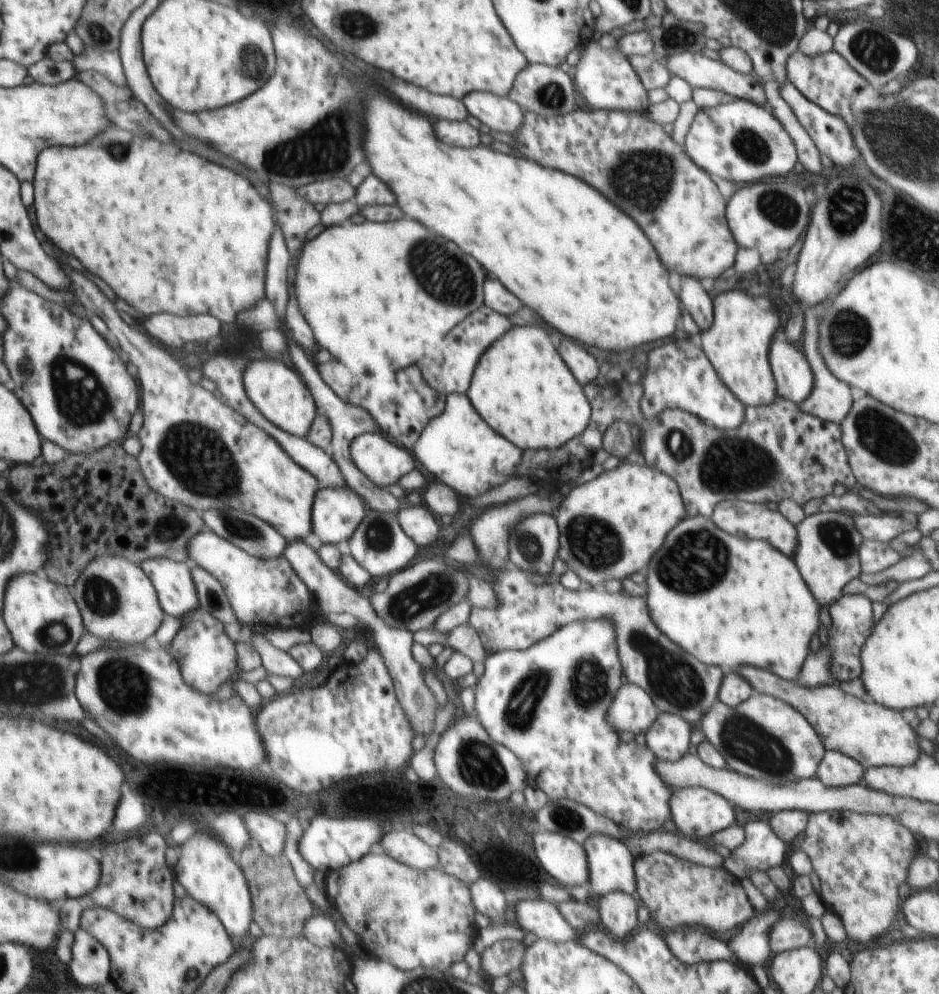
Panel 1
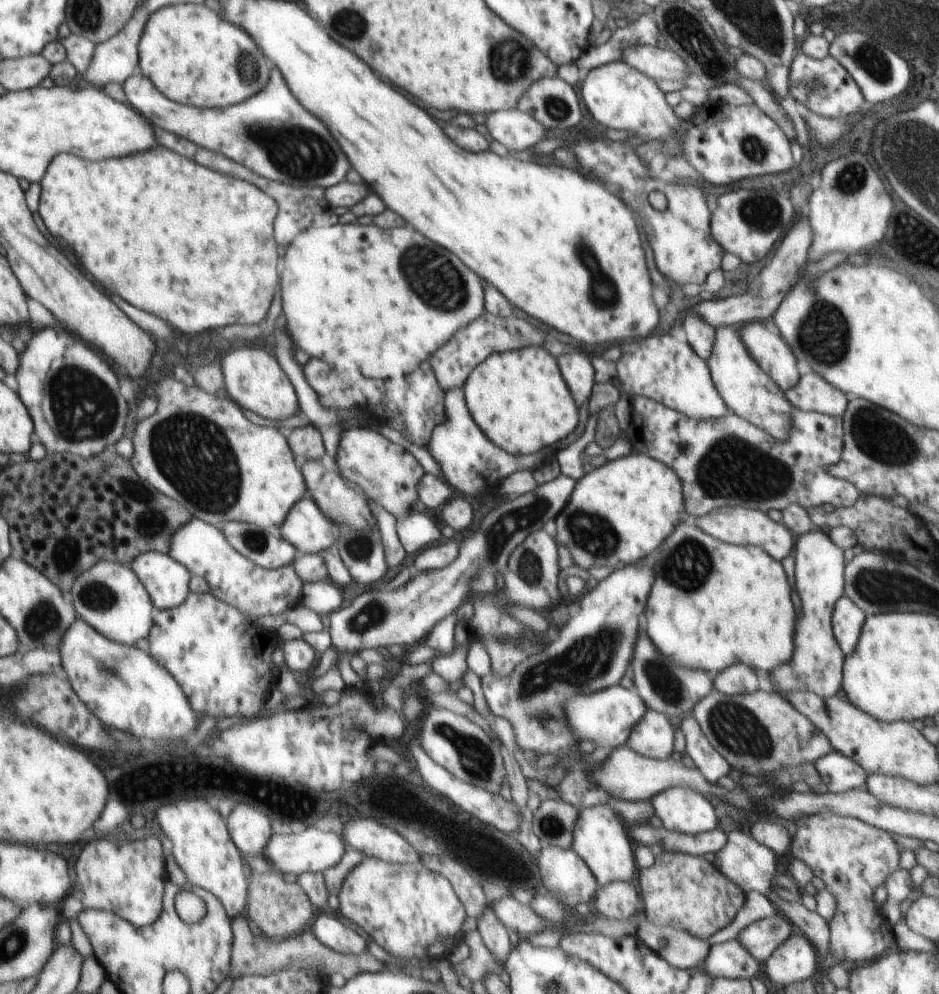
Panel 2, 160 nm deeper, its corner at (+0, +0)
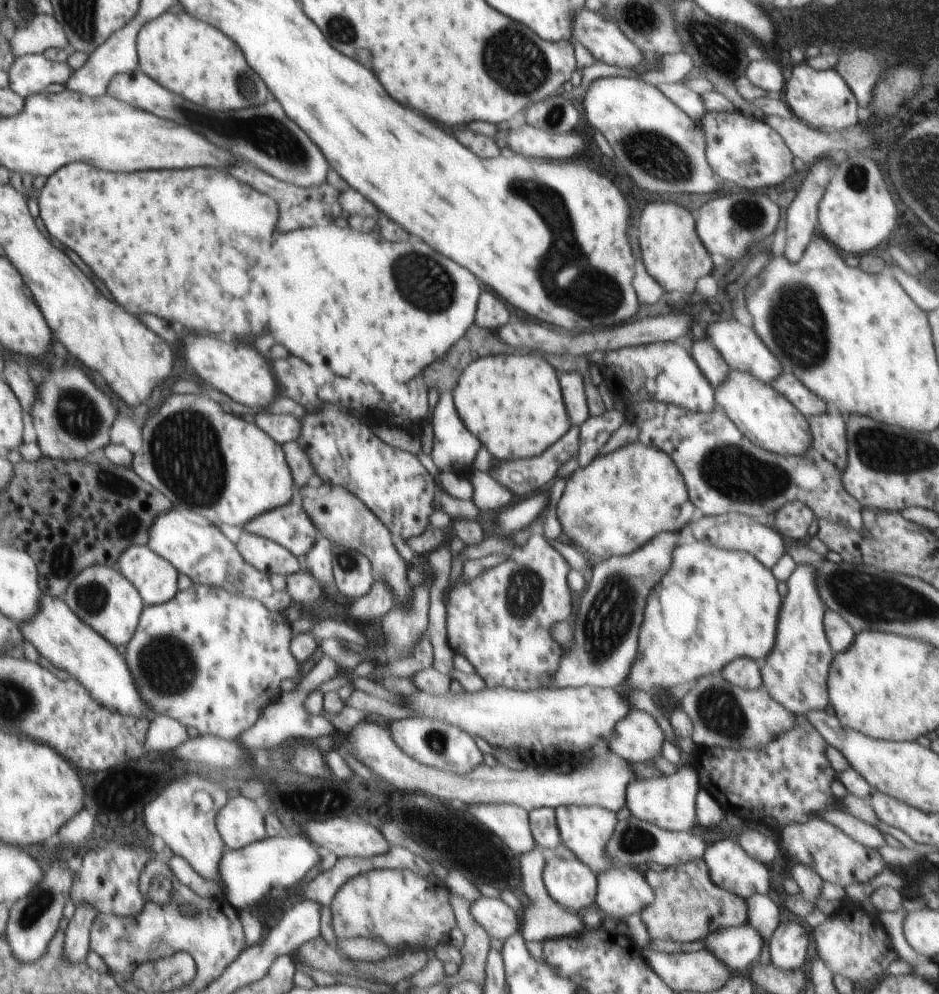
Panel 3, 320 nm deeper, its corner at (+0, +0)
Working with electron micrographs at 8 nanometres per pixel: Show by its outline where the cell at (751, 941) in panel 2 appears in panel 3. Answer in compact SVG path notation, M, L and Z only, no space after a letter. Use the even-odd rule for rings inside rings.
M749 923L741 926L720 929L704 939L705 950L726 962L726 968L732 973L746 970L761 956L764 940Z

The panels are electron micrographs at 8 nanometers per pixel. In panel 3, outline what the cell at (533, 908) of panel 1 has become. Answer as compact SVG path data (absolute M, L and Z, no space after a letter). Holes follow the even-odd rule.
M480 896L470 903L470 914L492 939L506 940L521 930L521 914L501 898Z

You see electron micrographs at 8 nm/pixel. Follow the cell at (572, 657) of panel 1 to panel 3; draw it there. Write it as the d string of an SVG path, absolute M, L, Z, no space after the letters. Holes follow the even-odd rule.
M666 532L652 538L645 546L638 548L634 553L614 556L606 561L594 561L594 569L590 584L582 594L580 612L576 616L572 646L563 650L562 658L558 662L558 670L550 674L548 688L582 687L594 685L603 688L620 689L638 655L639 633L644 619L644 610L649 595L653 592L660 578L670 569L672 552L678 546L678 532Z

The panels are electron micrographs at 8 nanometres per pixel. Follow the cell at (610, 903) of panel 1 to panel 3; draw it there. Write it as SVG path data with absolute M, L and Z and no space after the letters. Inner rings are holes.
M623 865L596 876L594 908L606 917L624 920L640 914L654 902L654 892L646 882L643 869Z

